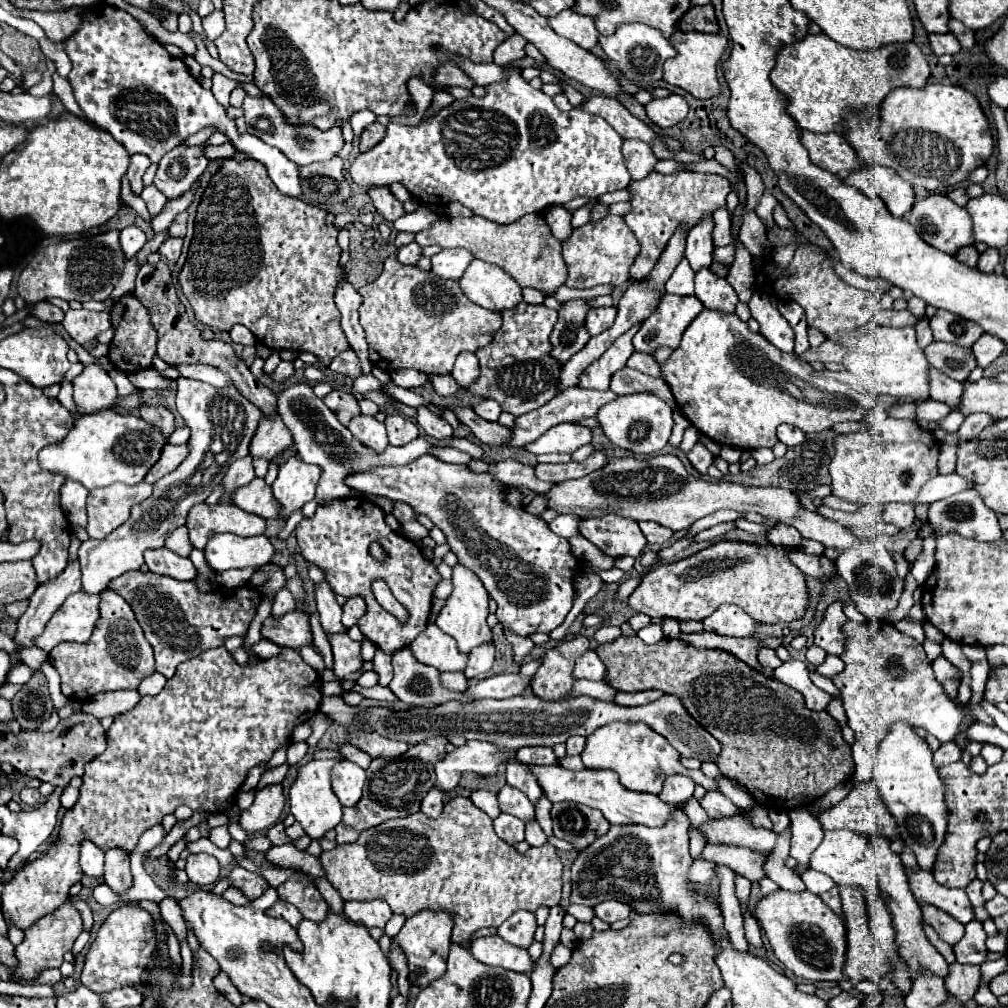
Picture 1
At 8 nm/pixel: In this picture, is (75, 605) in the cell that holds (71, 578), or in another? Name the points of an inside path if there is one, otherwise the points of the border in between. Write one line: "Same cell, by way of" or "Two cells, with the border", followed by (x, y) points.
Two cells, with the border (36, 646), (37, 637), (40, 637), (45, 632), (45, 627), (48, 625), (49, 619), (55, 614), (55, 611), (73, 593), (78, 593), (82, 590)

